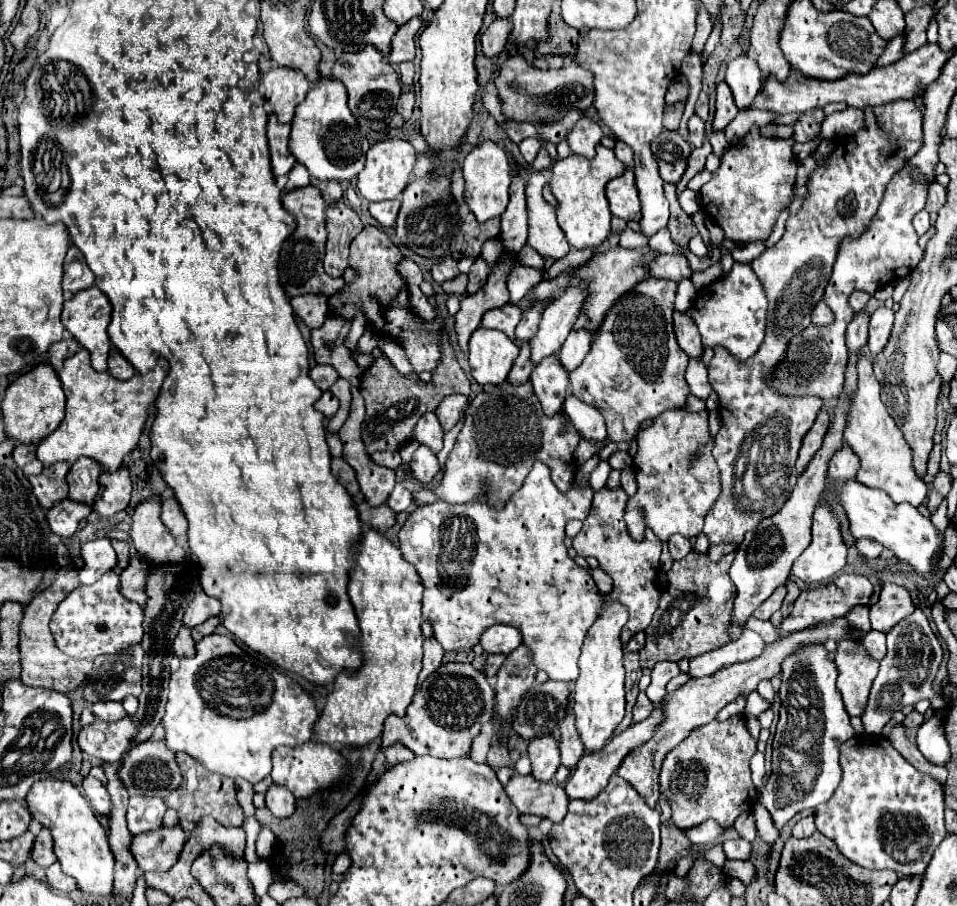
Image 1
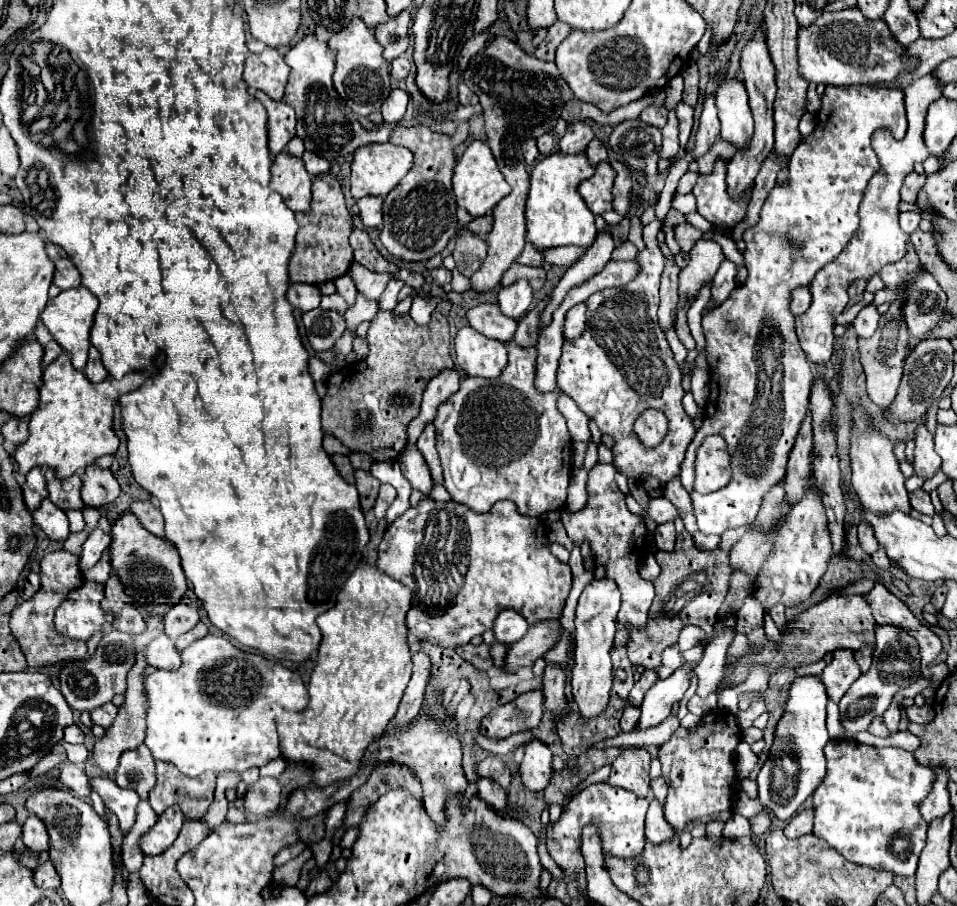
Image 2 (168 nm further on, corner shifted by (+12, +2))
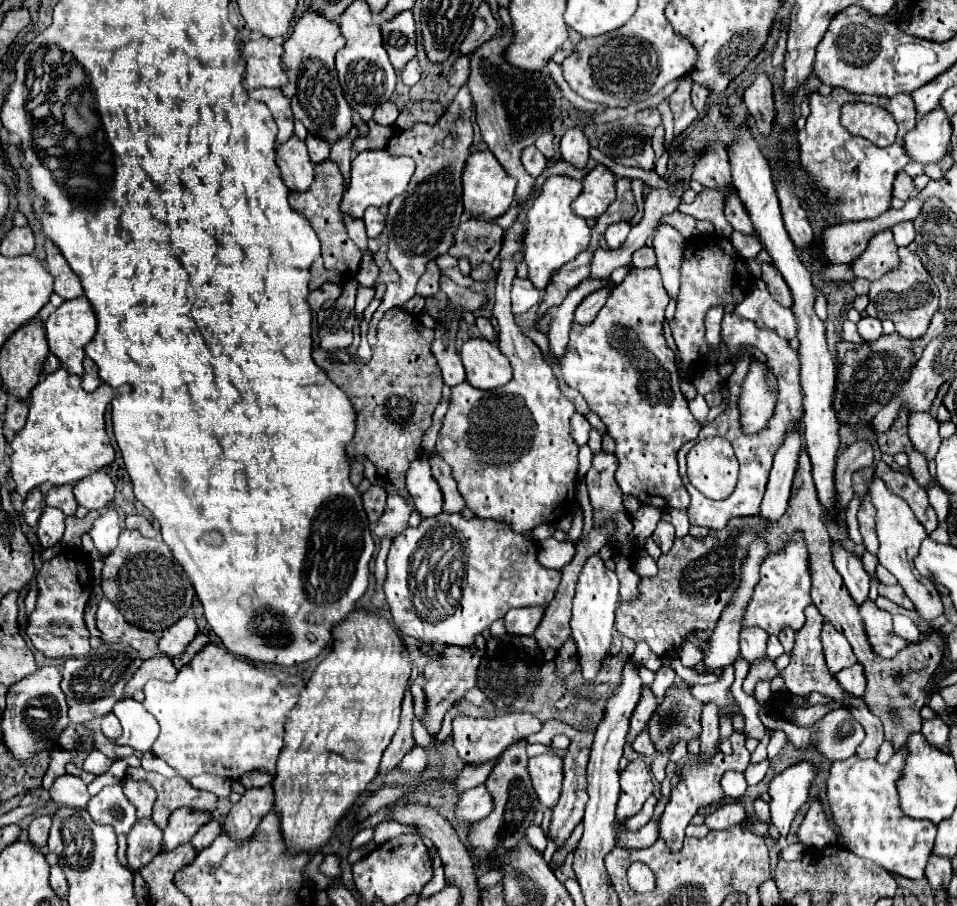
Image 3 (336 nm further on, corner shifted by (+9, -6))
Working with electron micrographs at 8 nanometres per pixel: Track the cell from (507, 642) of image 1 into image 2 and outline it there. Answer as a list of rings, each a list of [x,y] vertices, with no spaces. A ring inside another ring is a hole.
[[[504,610],[504,612],[500,612],[498,618],[494,620],[492,630],[494,630],[496,642],[510,646],[510,644],[514,644],[516,640],[520,640],[520,638],[526,634],[528,624],[526,624],[526,620],[524,620],[518,612],[514,612],[514,610]]]

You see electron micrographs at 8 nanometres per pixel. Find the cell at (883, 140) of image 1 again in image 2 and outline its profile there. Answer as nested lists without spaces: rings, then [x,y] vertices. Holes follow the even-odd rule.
[[[826,86],[826,94],[822,98],[822,110],[818,112],[818,118],[816,118],[816,130],[802,138],[802,142],[798,144],[798,148],[794,150],[792,158],[790,158],[790,174],[788,174],[788,184],[780,184],[780,186],[774,186],[772,192],[768,194],[766,202],[764,202],[764,208],[760,212],[760,222],[754,226],[754,228],[748,228],[744,232],[744,242],[746,242],[746,252],[744,252],[744,266],[748,268],[748,278],[742,286],[734,288],[732,294],[728,296],[728,300],[724,304],[720,304],[714,312],[708,312],[702,316],[702,328],[704,328],[704,336],[706,336],[706,352],[708,352],[708,364],[710,364],[710,398],[708,398],[708,404],[706,404],[706,416],[704,416],[704,422],[702,422],[702,428],[700,432],[695,434],[694,440],[690,442],[688,450],[686,450],[685,457],[680,466],[680,479],[681,483],[686,491],[692,496],[692,504],[694,504],[694,516],[698,520],[698,530],[704,532],[704,534],[724,534],[726,530],[730,528],[740,528],[740,526],[752,526],[754,520],[756,520],[756,512],[760,510],[760,500],[764,500],[764,496],[784,480],[784,472],[786,472],[786,462],[788,462],[788,454],[794,446],[794,440],[796,440],[796,434],[800,430],[800,424],[808,412],[808,392],[812,390],[812,380],[814,380],[814,372],[812,372],[812,364],[808,364],[800,344],[798,344],[798,336],[794,332],[794,316],[790,312],[790,292],[794,292],[798,286],[810,286],[810,282],[814,280],[816,272],[828,264],[830,260],[834,260],[842,250],[844,246],[848,244],[848,240],[854,236],[856,228],[858,228],[858,204],[862,200],[862,194],[864,194],[864,188],[868,184],[868,180],[880,170],[880,160],[872,148],[872,134],[876,130],[888,130],[896,140],[902,140],[904,134],[906,134],[906,112],[904,112],[904,92],[898,90],[898,88],[882,88],[882,86],[876,86],[876,88],[868,88],[868,86],[856,86],[856,88],[836,88],[836,86]],[[788,240],[796,240],[796,244],[788,244]],[[710,434],[718,434],[718,436],[724,436],[726,444],[728,444],[728,452],[732,452],[732,480],[728,486],[708,494],[708,496],[700,496],[698,492],[694,490],[695,481],[695,459],[696,451],[698,446],[702,444],[702,438],[704,436],[710,436]],[[752,436],[752,440],[750,440]]]

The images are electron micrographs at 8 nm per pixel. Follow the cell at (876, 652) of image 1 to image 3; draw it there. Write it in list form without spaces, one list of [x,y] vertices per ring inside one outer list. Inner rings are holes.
[[[855,664],[851,668],[845,668],[837,674],[837,680],[839,684],[853,696],[863,696],[865,692],[865,674],[863,674],[863,668],[861,664]]]

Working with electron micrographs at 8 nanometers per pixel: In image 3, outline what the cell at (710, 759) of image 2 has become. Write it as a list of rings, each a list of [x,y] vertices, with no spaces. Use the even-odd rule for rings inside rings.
[[[739,732],[731,734],[731,744],[733,744],[733,754],[725,756],[719,752],[719,756],[715,756],[711,760],[711,764],[705,764],[697,758],[697,762],[687,762],[683,768],[683,774],[677,782],[677,786],[671,790],[671,798],[659,818],[659,838],[667,844],[667,848],[671,852],[679,852],[679,848],[683,848],[683,838],[685,838],[685,828],[691,822],[691,818],[699,812],[701,806],[713,804],[713,802],[721,802],[723,800],[723,790],[721,790],[721,776],[727,770],[737,770],[737,772],[745,772],[745,768],[749,766],[749,750],[745,748],[745,736]]]

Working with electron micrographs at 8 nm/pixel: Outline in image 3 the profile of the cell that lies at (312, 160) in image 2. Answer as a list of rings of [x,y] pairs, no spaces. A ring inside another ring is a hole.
[[[307,134],[305,144],[307,144],[307,148],[309,148],[309,156],[311,156],[311,162],[313,162],[313,164],[329,158],[329,144],[323,144],[323,140],[319,140],[317,136]]]

